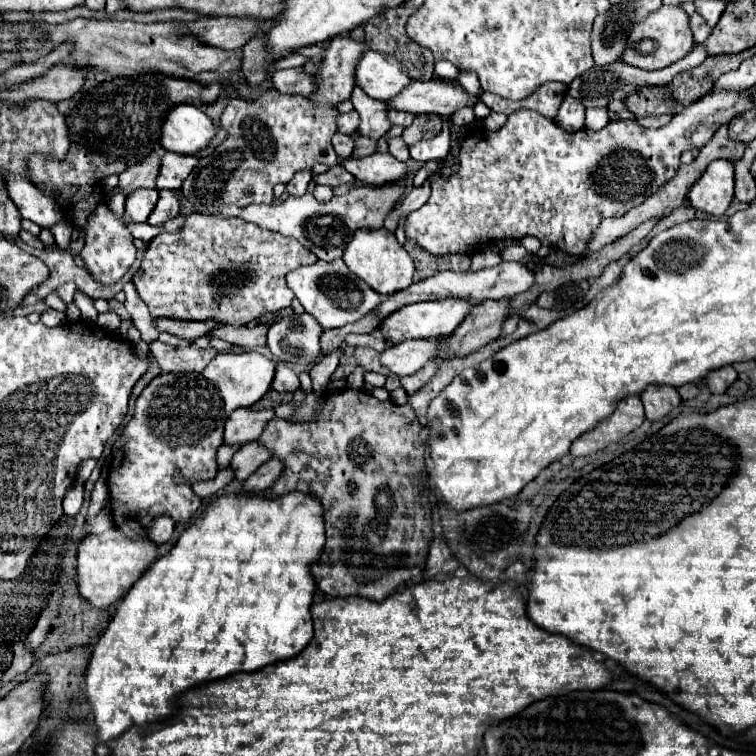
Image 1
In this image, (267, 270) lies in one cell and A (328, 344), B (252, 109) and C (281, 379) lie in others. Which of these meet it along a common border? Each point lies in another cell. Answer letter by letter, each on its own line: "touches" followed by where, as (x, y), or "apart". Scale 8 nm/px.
A: apart
B: touches (206, 214)
C: apart

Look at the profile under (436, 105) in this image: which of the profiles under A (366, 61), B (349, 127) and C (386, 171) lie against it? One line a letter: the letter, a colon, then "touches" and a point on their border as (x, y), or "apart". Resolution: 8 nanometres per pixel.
A: touches (398, 92)
B: apart
C: apart

